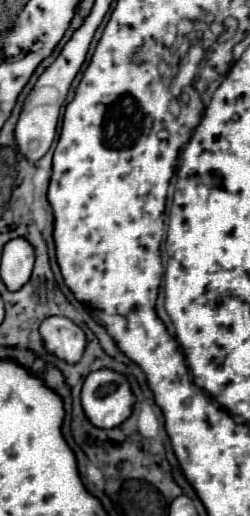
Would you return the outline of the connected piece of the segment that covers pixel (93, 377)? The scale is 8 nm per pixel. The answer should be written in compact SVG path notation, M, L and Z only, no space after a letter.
M100 369L86 377L80 403L94 427L112 429L130 417L134 395L124 375L110 369Z

